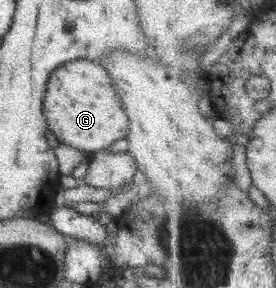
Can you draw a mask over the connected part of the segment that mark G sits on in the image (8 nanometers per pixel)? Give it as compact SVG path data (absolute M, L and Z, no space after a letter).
M82 59L60 64L58 69L52 71L46 83L42 115L46 119L48 131L52 131L58 141L62 137L62 145L70 145L89 155L104 150L112 141L122 139L128 133L124 109L116 99L104 69Z

